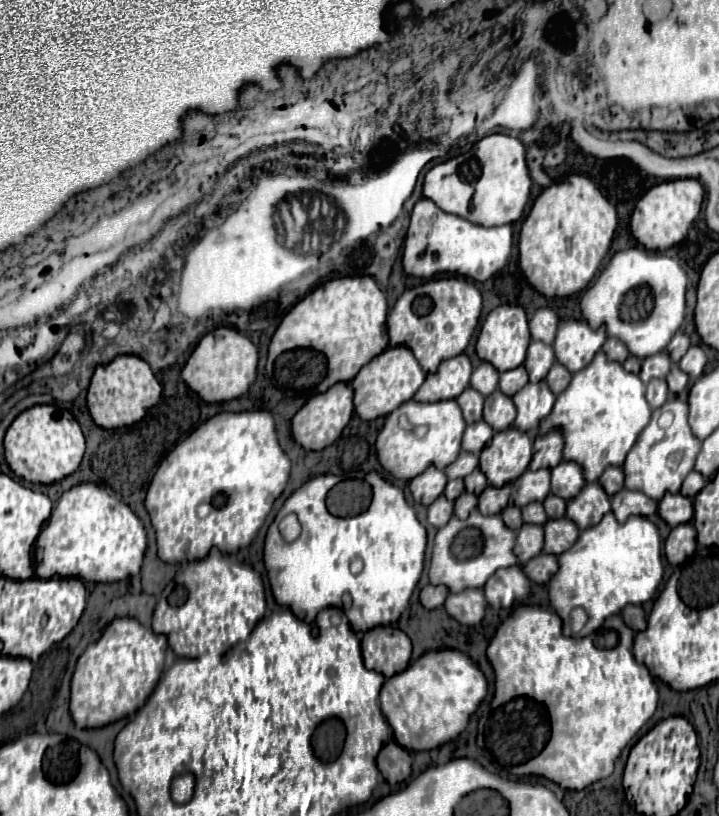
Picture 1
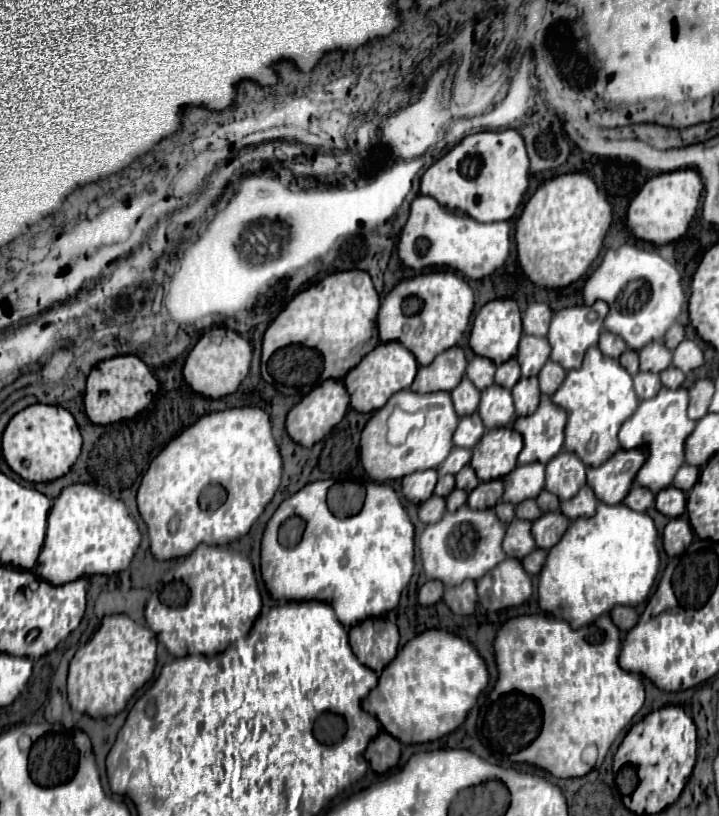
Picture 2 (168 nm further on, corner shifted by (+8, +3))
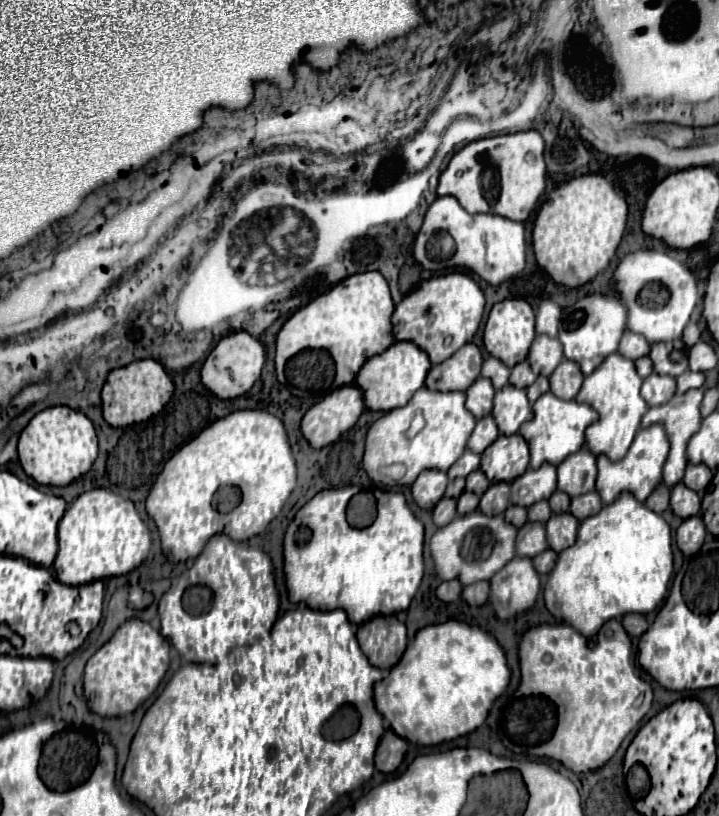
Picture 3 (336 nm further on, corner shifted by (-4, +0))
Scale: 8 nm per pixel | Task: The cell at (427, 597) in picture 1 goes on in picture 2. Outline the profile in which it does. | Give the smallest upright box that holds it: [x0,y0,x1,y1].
[418,581,444,605]

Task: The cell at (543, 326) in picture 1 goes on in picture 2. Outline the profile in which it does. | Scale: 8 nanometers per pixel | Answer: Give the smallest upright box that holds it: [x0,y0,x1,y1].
[522,303,552,337]

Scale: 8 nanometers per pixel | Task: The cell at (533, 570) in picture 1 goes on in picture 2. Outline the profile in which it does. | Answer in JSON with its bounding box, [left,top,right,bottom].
[522,549,546,575]

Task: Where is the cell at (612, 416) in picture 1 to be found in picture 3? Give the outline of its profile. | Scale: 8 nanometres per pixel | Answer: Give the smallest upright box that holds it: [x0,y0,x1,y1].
[576,354,648,460]

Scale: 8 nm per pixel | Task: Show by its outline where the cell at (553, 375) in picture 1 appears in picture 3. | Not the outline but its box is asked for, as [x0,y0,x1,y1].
[550,360,584,400]

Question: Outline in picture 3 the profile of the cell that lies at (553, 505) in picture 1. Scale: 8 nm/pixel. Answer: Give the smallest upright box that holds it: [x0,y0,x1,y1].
[550,492,570,514]

